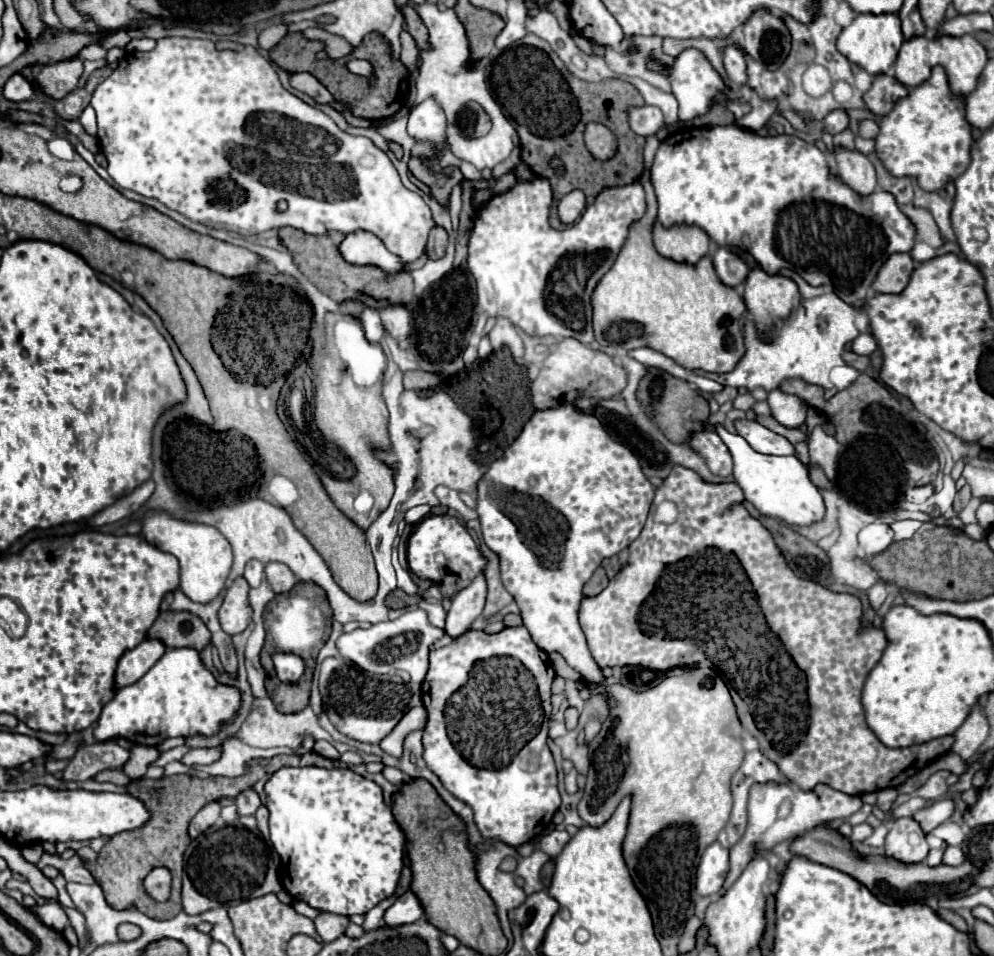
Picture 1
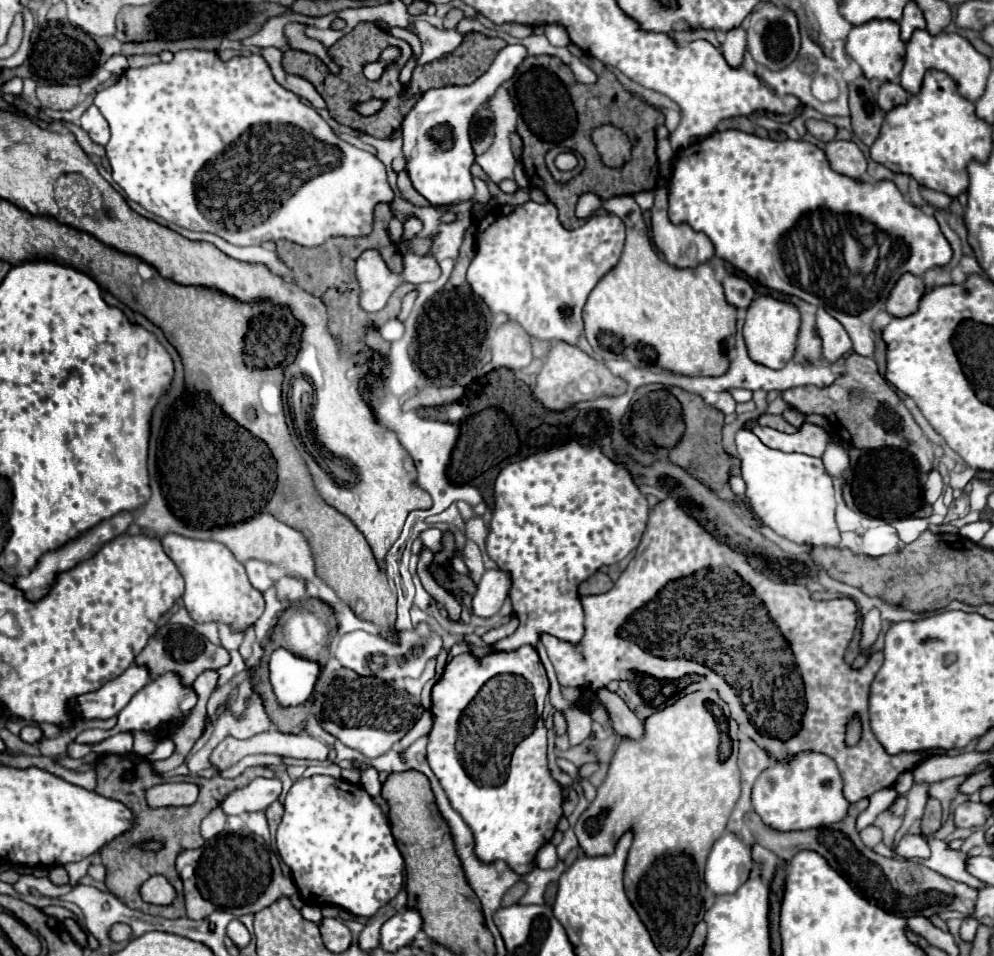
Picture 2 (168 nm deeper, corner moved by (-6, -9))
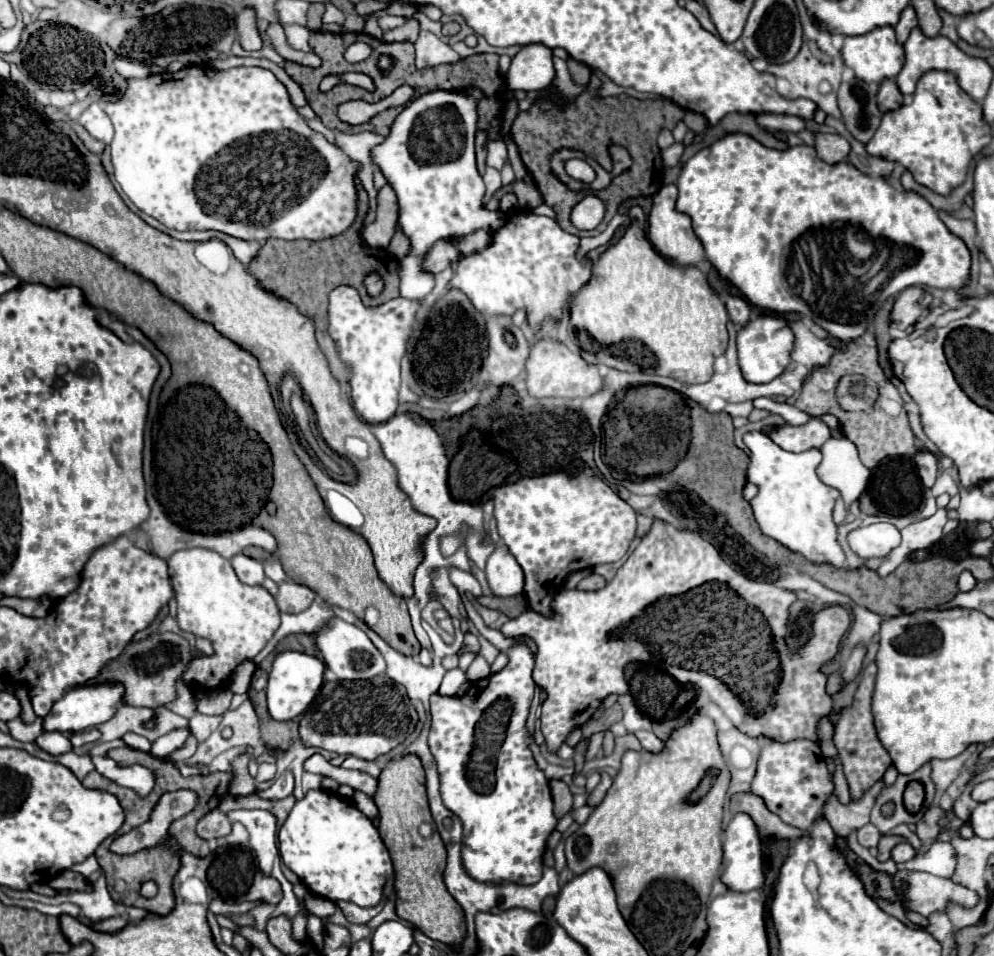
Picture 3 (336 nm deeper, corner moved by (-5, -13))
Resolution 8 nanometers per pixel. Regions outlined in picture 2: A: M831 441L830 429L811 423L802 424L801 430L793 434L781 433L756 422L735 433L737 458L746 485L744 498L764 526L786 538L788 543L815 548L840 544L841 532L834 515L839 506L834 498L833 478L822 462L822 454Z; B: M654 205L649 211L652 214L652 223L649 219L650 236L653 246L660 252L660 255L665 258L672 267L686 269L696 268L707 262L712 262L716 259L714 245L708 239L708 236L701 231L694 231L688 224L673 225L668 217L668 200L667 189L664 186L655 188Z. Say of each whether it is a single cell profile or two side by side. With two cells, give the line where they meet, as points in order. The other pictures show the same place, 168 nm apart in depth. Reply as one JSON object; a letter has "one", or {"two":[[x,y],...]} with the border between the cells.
{"A":{"two":[[748,428],[770,448],[821,458]]},"B":"one"}

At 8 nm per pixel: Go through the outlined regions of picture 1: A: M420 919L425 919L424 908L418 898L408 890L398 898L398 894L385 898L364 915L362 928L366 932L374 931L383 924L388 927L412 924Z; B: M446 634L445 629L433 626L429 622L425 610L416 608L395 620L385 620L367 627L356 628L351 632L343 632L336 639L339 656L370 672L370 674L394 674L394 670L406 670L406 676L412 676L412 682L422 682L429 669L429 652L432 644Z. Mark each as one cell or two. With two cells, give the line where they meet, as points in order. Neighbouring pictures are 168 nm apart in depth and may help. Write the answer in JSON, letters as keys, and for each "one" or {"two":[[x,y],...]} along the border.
{"A":{"two":[[398,898],[383,914],[382,921],[384,923]]},"B":"one"}

